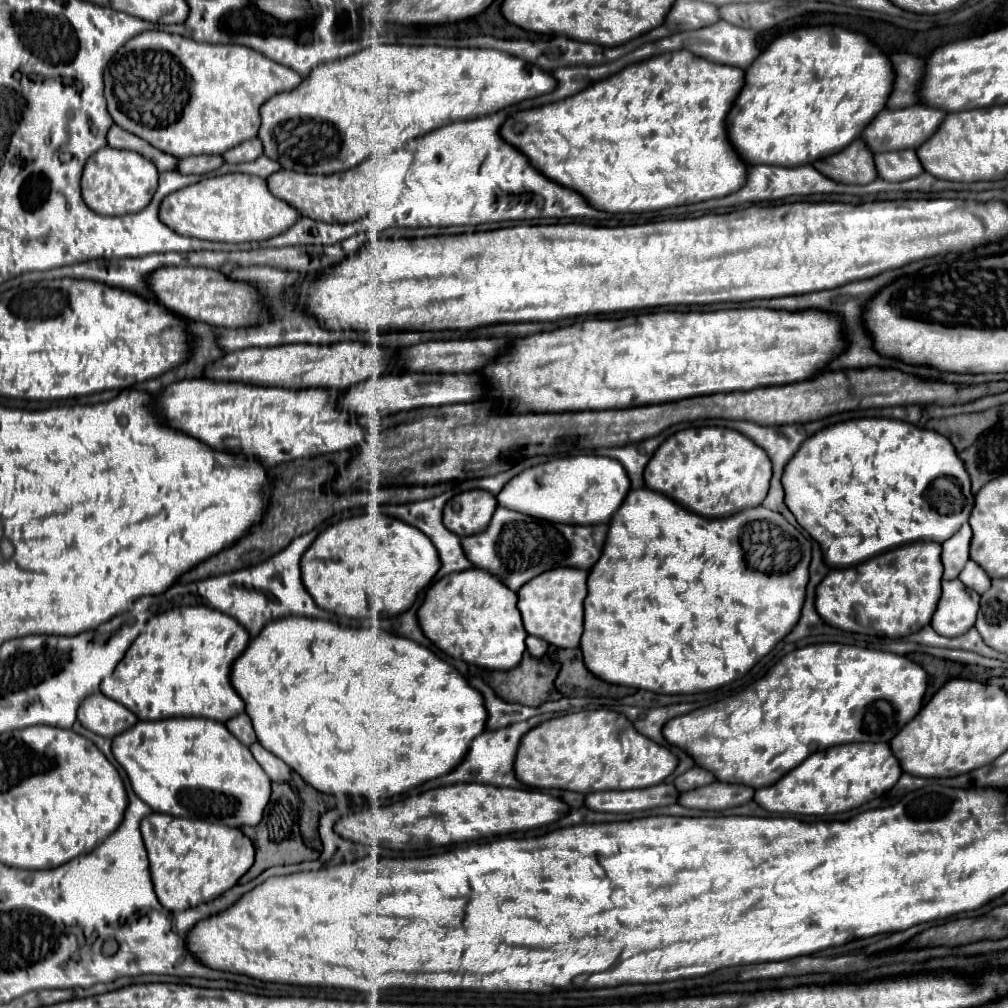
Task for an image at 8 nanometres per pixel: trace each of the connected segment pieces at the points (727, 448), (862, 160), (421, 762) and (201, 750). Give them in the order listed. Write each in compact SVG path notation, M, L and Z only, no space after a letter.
M716 426L686 428L672 434L656 450L656 454L652 456L652 460L644 470L644 482L648 488L666 494L674 502L680 502L680 506L684 506L686 510L692 510L706 518L724 518L746 508L756 508L758 504L762 504L764 494L768 494L770 478L772 478L772 464L768 462L760 446L756 446L750 438L744 438L744 434L736 430L716 428Z
M854 140L844 150L816 160L812 164L820 174L840 184L868 184L876 180L876 168L872 166L872 152L862 140Z
M302 616L272 620L262 628L262 632L256 638L248 642L246 650L234 660L230 670L230 682L232 682L232 688L246 704L246 714L252 720L258 742L268 752L284 760L294 772L298 772L304 778L304 782L308 782L312 788L324 794L356 794L366 798L388 798L388 796L406 792L414 786L420 786L426 780L438 778L460 764L460 758L464 758L464 752L468 752L468 742L472 742L472 738L476 738L476 734L484 730L484 724L488 718L482 694L474 690L454 666L446 664L432 650L416 644L414 640L384 632L378 626L348 628L336 622L302 618Z
M138 720L132 728L112 738L112 754L128 772L136 796L154 812L238 828L242 824L256 826L270 800L270 778L256 766L252 752L216 720Z

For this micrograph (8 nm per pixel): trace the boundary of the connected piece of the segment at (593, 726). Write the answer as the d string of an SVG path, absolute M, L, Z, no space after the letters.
M582 710L538 724L522 736L514 772L532 788L558 788L580 794L648 788L664 782L676 768L676 756L636 732L632 722L614 710Z

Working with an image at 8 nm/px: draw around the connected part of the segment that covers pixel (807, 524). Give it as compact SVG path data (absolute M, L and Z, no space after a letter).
M858 418L816 432L804 440L782 474L786 506L798 524L820 544L822 558L830 568L850 568L886 550L918 540L942 544L970 516L974 496L968 482L968 472L948 438L934 430L920 430L888 418Z

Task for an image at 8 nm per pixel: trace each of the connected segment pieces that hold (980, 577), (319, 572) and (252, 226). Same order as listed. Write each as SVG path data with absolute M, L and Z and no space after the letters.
M968 562L966 566L964 566L964 570L960 572L960 576L958 576L968 588L972 588L972 590L976 590L978 594L984 594L986 590L988 590L988 586L990 586L990 576L976 564L976 562Z
M370 512L322 530L300 560L302 582L314 602L348 618L402 614L440 568L428 536L398 518Z
M224 174L224 176L202 178L196 184L190 184L182 190L168 194L160 204L158 218L170 230L182 236L214 234L214 236L228 236L228 238L204 236L204 240L252 242L252 240L268 240L272 236L282 234L284 230L296 224L296 218L300 218L300 214L284 200L272 196L266 186L266 180L250 174Z

